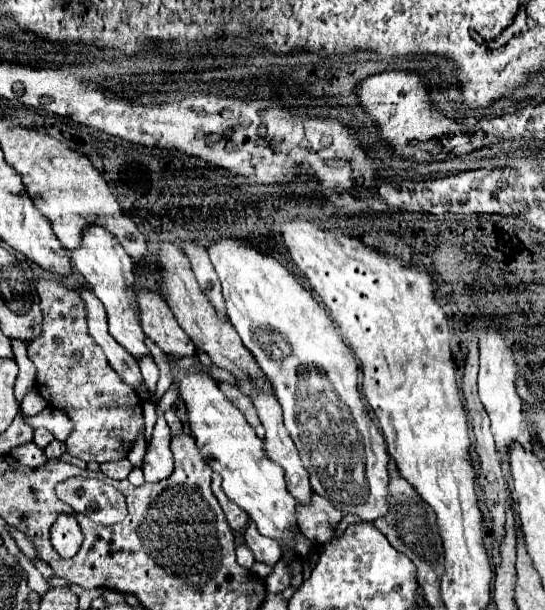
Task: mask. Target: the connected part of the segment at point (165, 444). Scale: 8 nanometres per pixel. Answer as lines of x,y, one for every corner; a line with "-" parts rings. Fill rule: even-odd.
159,414
155,429
153,429
153,437
147,445
147,453
143,459
143,473
145,473
145,481
161,481
163,477
169,477
169,473
173,471
173,455
169,449
171,443
171,431
165,420
164,414

